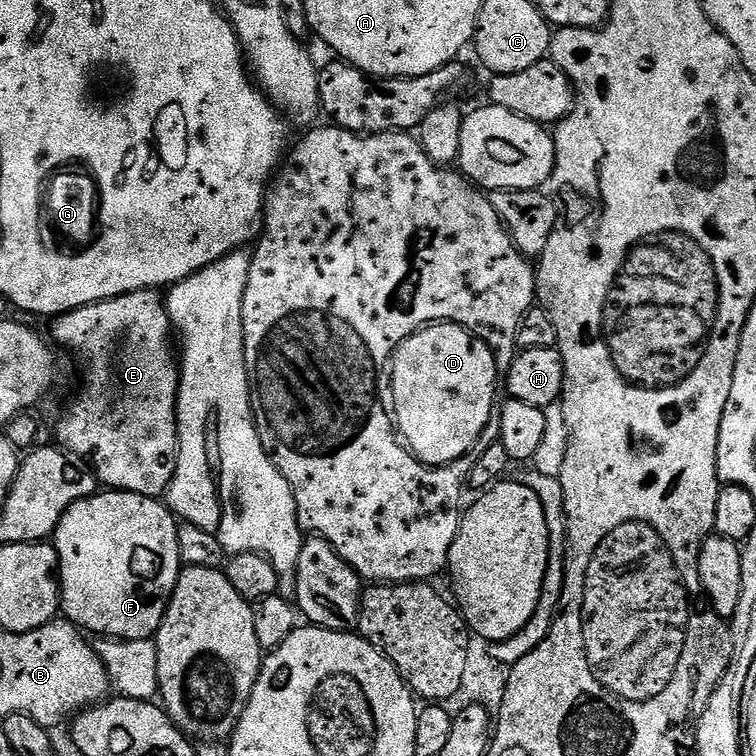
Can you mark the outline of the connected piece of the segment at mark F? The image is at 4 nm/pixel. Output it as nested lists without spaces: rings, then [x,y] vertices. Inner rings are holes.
[[[97,491],[94,496],[87,496],[85,500],[74,502],[70,506],[70,510],[66,510],[66,514],[62,514],[54,533],[54,547],[60,559],[58,569],[60,606],[63,615],[71,620],[77,628],[85,633],[97,632],[95,635],[100,638],[108,637],[114,640],[151,640],[155,637],[156,631],[160,629],[160,623],[164,620],[164,613],[168,610],[168,601],[172,598],[172,592],[176,589],[176,583],[182,571],[178,554],[178,520],[167,503],[161,502],[155,496],[143,496],[133,492]]]

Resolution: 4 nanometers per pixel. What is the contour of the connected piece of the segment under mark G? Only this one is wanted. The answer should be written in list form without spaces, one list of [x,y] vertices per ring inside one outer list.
[[[70,158],[61,164],[47,167],[41,172],[38,182],[38,205],[36,208],[37,221],[34,226],[39,226],[42,222],[42,232],[40,237],[40,245],[42,251],[50,254],[54,258],[78,258],[79,255],[90,251],[90,230],[92,230],[92,198],[94,198],[94,190],[96,196],[104,193],[104,182],[98,178],[92,163],[89,159]]]

